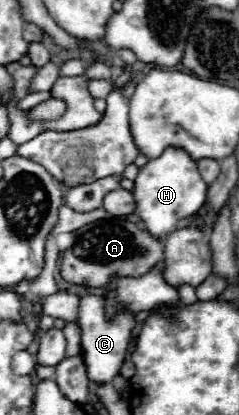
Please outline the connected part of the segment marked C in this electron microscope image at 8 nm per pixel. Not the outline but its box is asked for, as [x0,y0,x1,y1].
[75,295,135,383]

